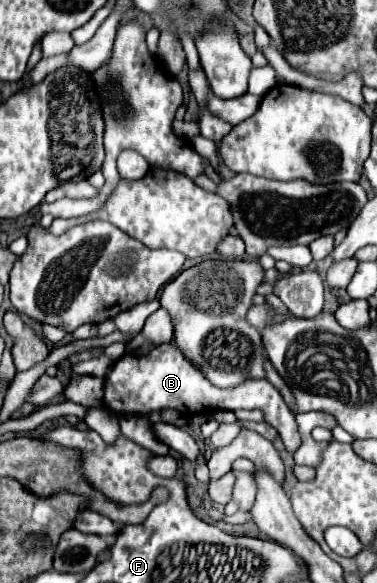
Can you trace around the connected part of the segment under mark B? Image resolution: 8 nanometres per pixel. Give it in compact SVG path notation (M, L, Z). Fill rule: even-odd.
M174 343L160 345L142 357L136 357L136 355L120 357L112 365L104 381L104 403L116 413L152 413L152 411L162 411L162 409L176 409L184 413L186 417L204 415L214 409L228 409L228 411L260 409L264 411L264 421L280 433L284 447L290 455L294 455L296 447L300 447L302 443L294 413L288 409L282 395L270 381L248 379L232 389L218 389L202 375L202 371L198 371L182 355L182 351Z

